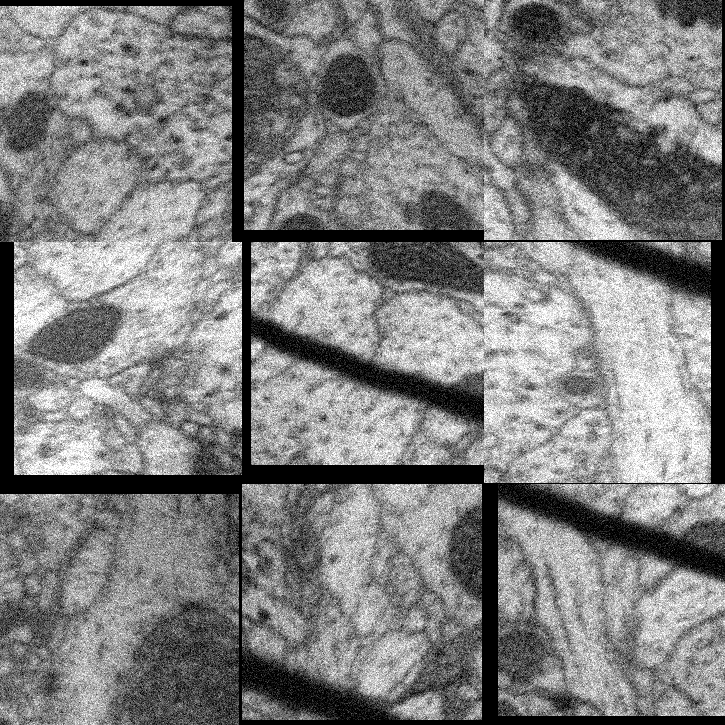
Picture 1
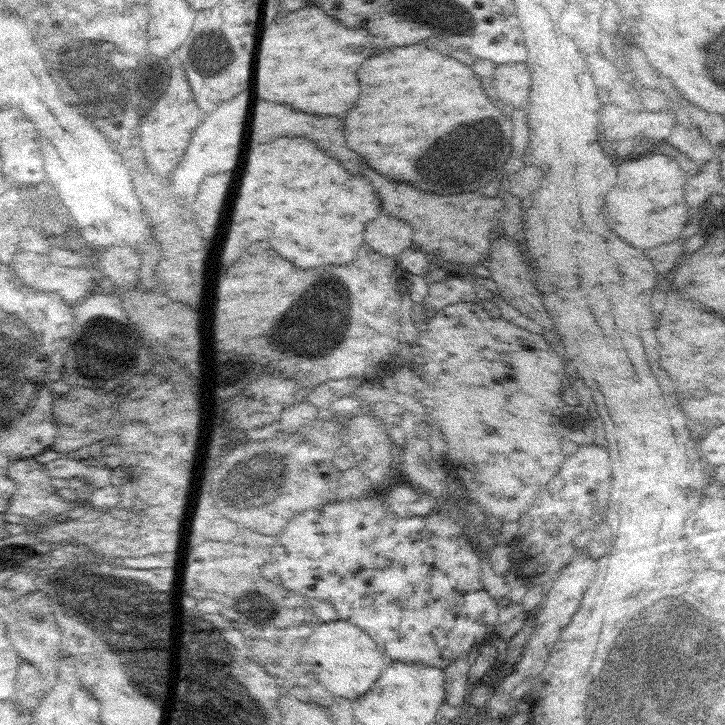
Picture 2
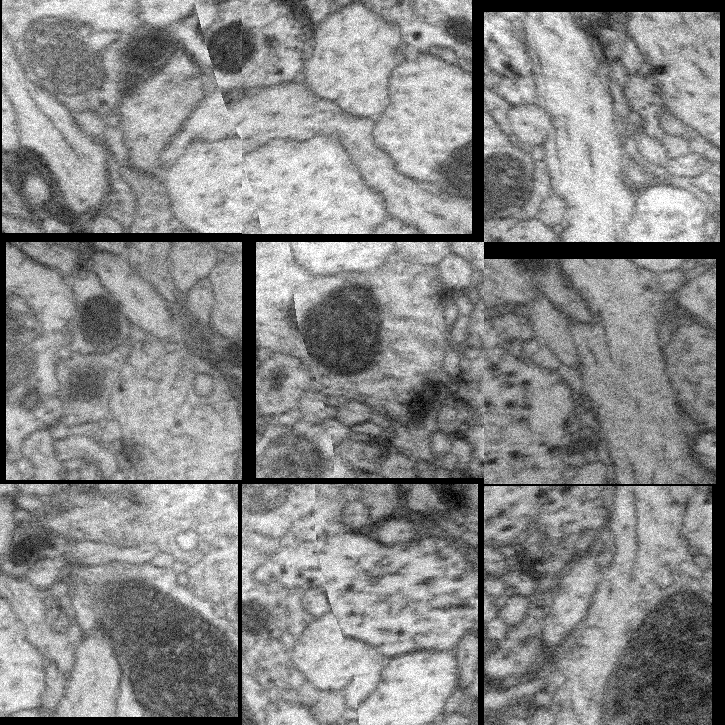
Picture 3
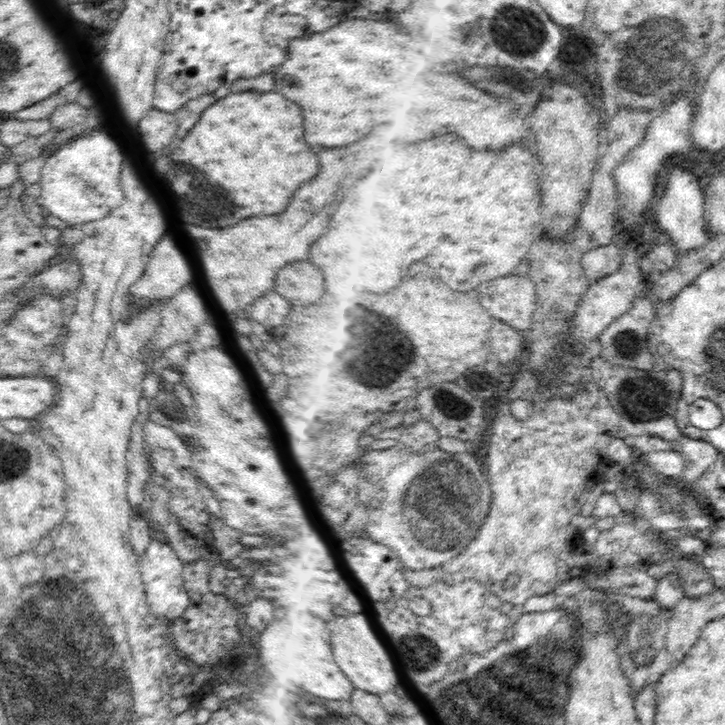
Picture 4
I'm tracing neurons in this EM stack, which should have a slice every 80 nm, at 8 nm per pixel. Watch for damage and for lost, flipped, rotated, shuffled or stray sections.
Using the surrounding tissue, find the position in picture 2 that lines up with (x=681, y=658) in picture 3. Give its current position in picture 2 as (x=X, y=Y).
(x=657, y=658)

